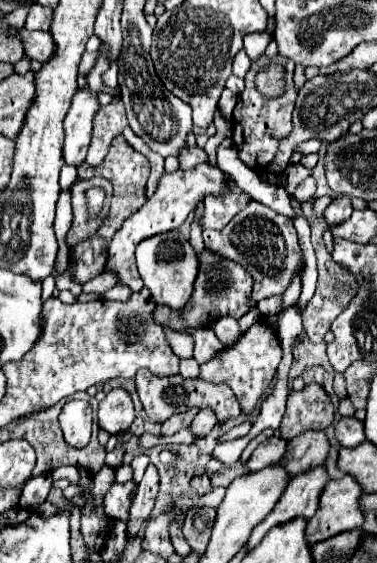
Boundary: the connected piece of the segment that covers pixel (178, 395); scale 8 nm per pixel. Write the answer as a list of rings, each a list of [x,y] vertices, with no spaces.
[[[139,370],[135,376],[135,382],[137,382],[137,392],[143,402],[143,408],[151,422],[165,422],[174,414],[191,410],[191,408],[197,408],[197,410],[209,408],[215,412],[219,422],[227,422],[241,414],[241,406],[237,406],[237,398],[235,398],[233,390],[229,390],[229,386],[225,386],[225,384],[213,384],[213,382],[205,382],[201,378],[185,380],[179,374],[159,378],[155,374],[149,374],[149,370]]]

